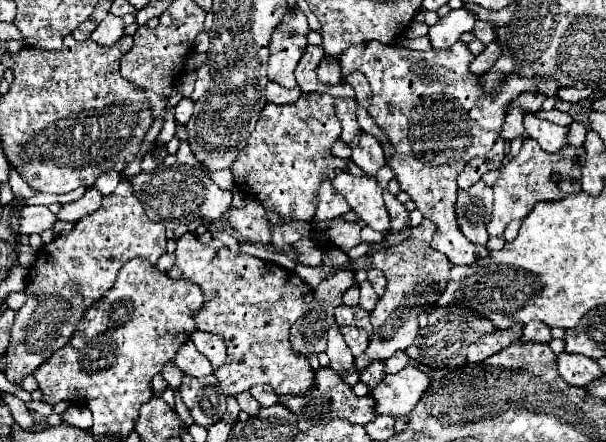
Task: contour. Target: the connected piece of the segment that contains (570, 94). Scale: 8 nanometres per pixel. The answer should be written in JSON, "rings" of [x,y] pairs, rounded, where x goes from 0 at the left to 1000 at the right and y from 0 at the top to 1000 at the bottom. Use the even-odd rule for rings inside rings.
{"rings":[[[924,199],[919,213],[921,222],[936,231],[950,231],[964,222],[964,206],[950,199]]]}

